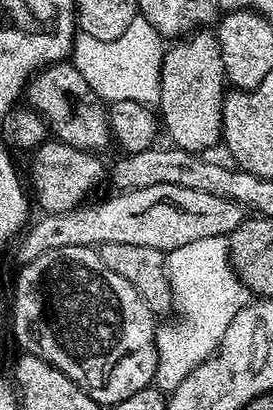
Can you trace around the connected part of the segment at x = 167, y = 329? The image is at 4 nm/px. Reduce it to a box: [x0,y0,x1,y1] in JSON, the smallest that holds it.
[157,237,252,391]

